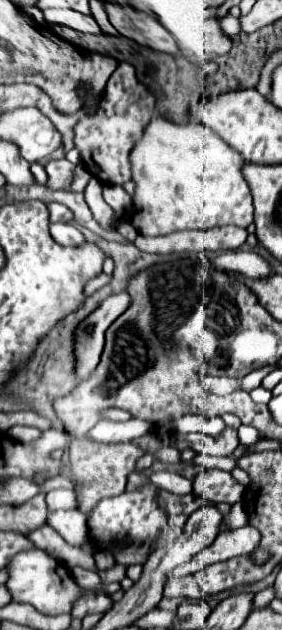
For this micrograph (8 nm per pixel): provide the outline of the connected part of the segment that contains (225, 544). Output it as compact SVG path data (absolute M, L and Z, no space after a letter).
M247 525L241 529L231 529L231 531L221 531L217 535L217 545L209 545L205 551L201 551L195 559L193 565L181 565L177 567L171 577L183 577L183 575L191 575L207 565L213 565L217 561L227 561L233 557L241 557L241 555L251 555L257 547L259 547L259 539L261 533Z

